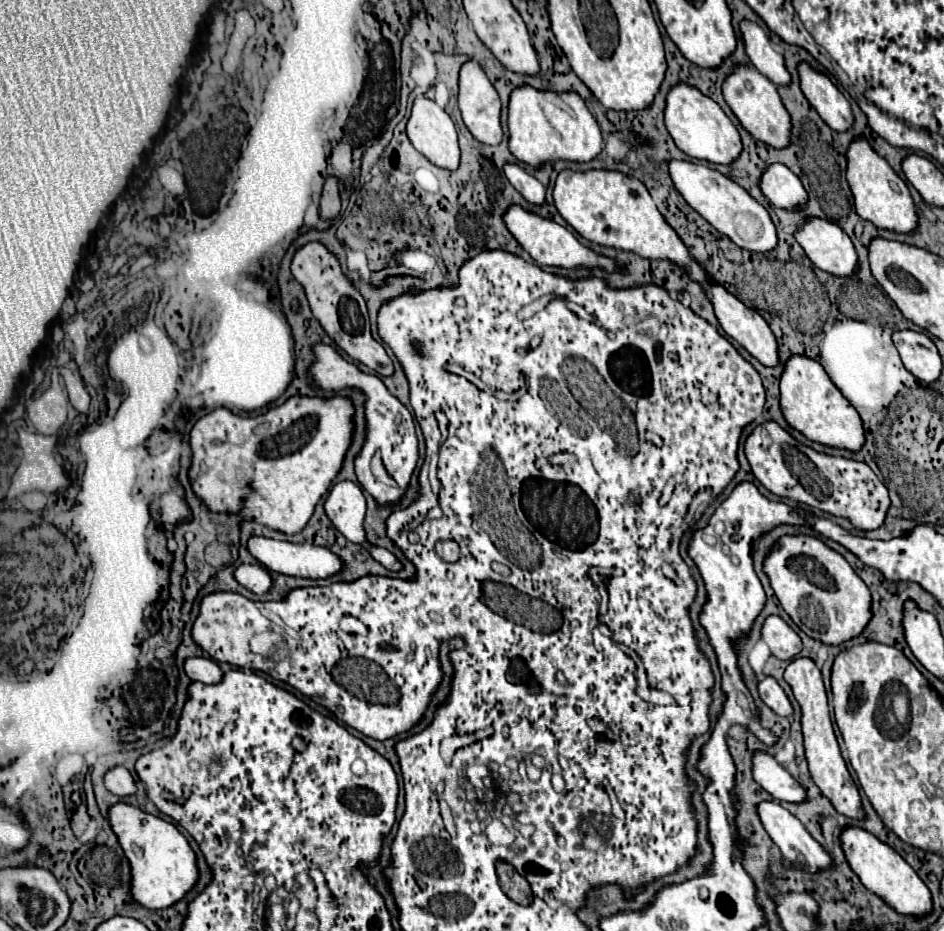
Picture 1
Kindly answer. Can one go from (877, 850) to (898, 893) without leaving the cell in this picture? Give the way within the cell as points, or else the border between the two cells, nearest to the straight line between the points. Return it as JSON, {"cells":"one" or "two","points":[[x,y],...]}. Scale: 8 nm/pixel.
{"cells":"one","points":[[889,872]]}

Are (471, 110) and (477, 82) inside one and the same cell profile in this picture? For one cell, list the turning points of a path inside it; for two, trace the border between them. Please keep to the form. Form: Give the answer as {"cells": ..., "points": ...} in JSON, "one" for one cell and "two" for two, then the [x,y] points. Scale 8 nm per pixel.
{"cells":"one","points":[[476,96]]}

